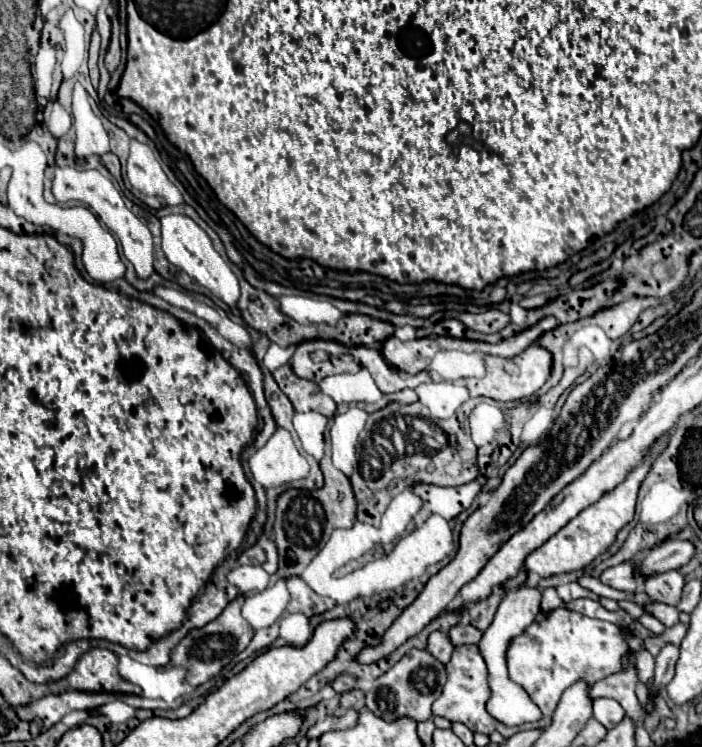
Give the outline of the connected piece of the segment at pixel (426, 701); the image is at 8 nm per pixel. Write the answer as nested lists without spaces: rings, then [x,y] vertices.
[[[410,650],[396,662],[386,674],[370,684],[366,690],[366,708],[374,712],[378,718],[392,722],[396,718],[412,718],[416,722],[424,722],[432,718],[430,706],[440,696],[446,684],[446,668],[438,660],[432,660],[426,650]]]

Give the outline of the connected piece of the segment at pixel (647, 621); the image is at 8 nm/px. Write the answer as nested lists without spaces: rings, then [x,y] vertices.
[[[648,614],[640,616],[640,618],[638,618],[638,622],[640,622],[640,624],[644,624],[644,626],[646,626],[650,632],[654,632],[654,634],[660,634],[660,632],[664,632],[664,630],[666,630],[666,628],[664,628],[664,626],[654,618],[654,616],[648,616]]]

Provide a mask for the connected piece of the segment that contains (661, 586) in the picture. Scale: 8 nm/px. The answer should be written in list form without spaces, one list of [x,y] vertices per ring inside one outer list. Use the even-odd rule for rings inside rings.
[[[670,570],[664,574],[656,574],[646,580],[644,590],[654,602],[664,602],[676,606],[680,602],[684,588],[684,576],[678,570]]]

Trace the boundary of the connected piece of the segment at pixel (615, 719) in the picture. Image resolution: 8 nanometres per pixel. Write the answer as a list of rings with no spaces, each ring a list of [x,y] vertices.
[[[594,700],[594,718],[604,724],[606,730],[612,730],[616,724],[622,722],[624,718],[624,708],[616,704],[616,700]]]

